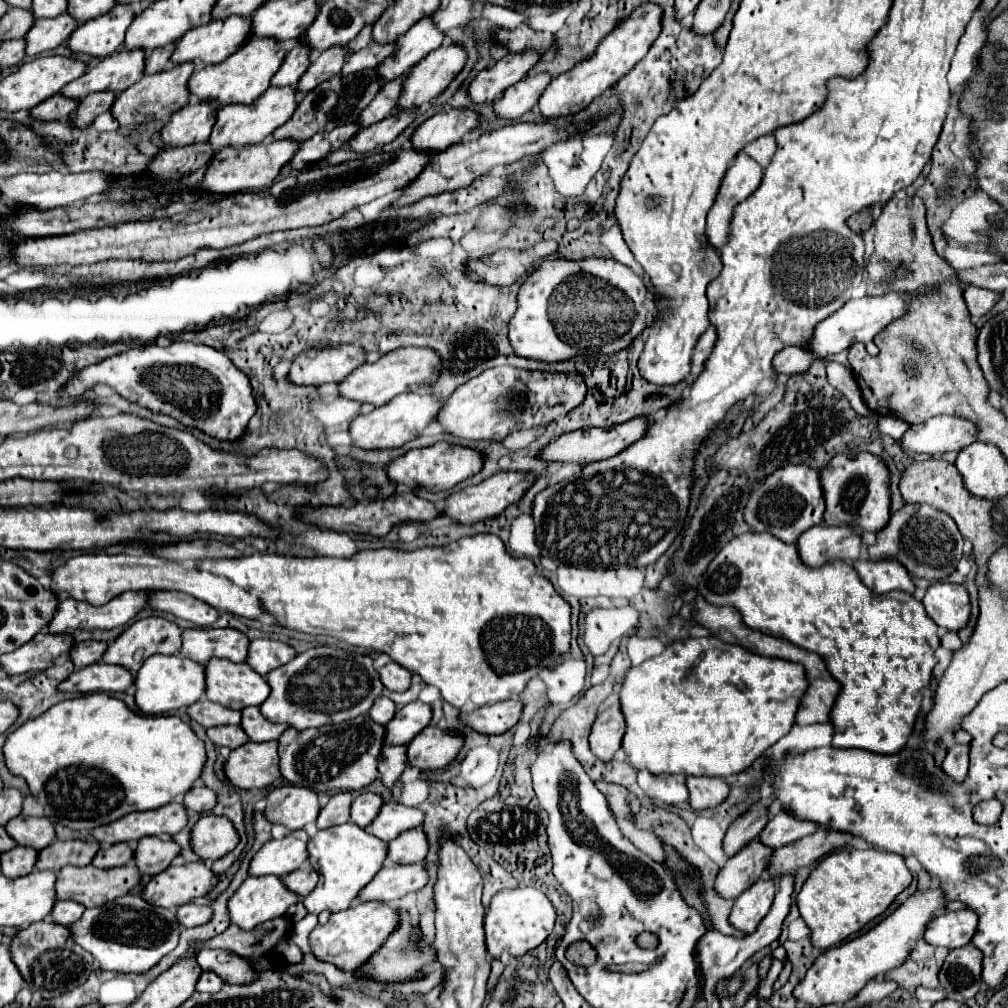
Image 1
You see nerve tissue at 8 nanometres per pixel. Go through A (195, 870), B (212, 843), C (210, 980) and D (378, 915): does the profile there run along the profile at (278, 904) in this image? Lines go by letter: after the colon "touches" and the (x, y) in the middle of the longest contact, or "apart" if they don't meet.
A: apart
B: apart
C: apart
D: apart

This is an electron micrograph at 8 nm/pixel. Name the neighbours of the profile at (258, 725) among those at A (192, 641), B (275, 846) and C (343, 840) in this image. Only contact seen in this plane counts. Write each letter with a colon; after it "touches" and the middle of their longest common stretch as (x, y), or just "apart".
A: apart
B: apart
C: apart

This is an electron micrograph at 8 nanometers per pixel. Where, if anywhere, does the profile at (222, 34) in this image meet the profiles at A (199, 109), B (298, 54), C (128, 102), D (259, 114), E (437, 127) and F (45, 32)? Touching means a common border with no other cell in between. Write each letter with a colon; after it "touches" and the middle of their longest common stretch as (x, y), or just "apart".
A: apart
B: apart
C: touches (186, 62)
D: apart
E: apart
F: apart

